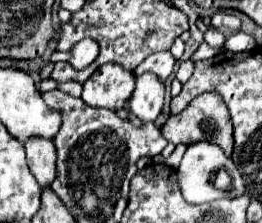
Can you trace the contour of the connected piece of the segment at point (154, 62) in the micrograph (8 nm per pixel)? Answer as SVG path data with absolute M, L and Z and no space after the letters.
M162 51L162 53L152 53L150 57L146 57L146 61L142 61L142 65L138 65L138 69L134 69L134 75L142 75L142 73L154 73L158 75L160 81L166 81L172 73L174 67L174 57L170 51Z

